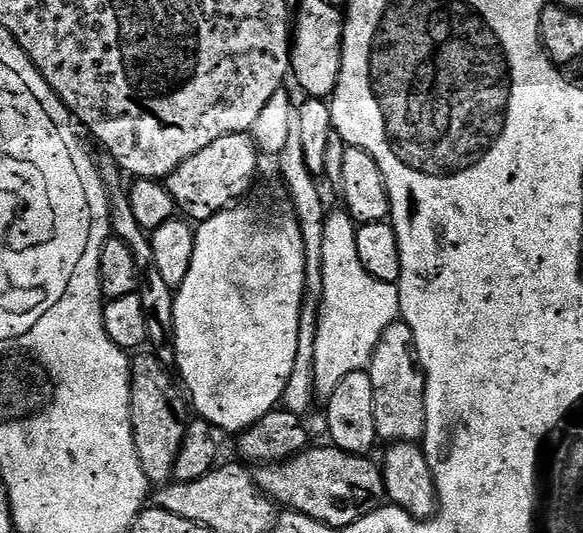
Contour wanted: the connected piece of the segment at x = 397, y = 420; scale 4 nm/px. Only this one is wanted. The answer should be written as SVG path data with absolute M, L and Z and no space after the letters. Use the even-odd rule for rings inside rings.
M405 322L388 326L376 346L368 369L376 402L376 430L379 441L413 444L426 429L426 378L418 366L412 330Z

